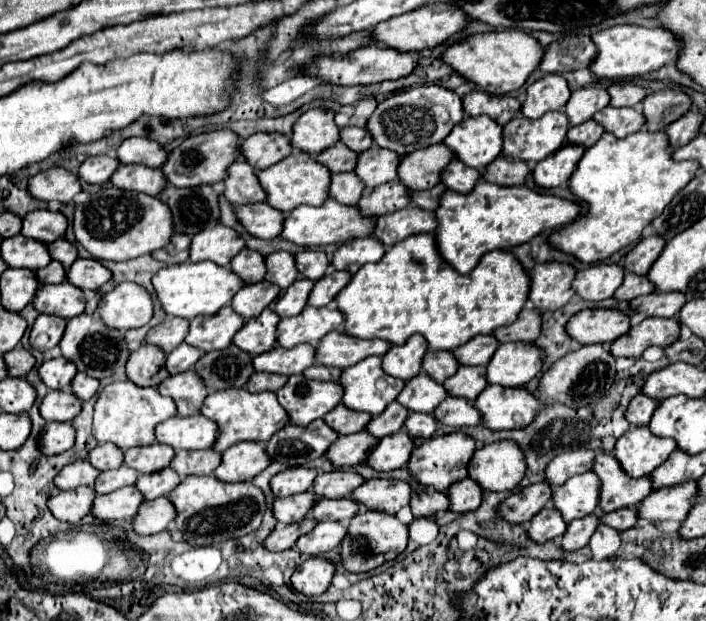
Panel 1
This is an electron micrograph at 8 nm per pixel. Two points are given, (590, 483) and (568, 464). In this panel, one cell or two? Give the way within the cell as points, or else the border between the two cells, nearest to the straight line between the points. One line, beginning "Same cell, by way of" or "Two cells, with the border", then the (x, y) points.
Two cells, with the border (553, 487), (561, 486), (570, 478), (576, 477), (580, 474), (585, 474), (586, 472), (592, 470)

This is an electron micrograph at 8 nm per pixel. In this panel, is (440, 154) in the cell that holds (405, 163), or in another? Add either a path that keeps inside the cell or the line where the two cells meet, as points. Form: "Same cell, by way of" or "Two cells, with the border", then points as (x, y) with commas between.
Same cell, by way of (423, 155)

